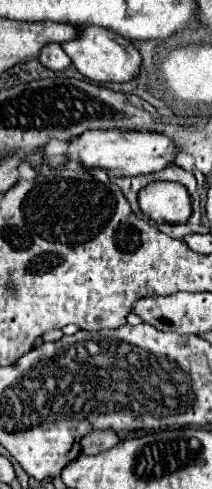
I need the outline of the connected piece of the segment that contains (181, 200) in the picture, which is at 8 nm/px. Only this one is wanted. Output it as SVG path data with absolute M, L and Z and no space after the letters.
M155 181L141 189L139 205L155 223L187 223L193 213L191 197L179 183Z

